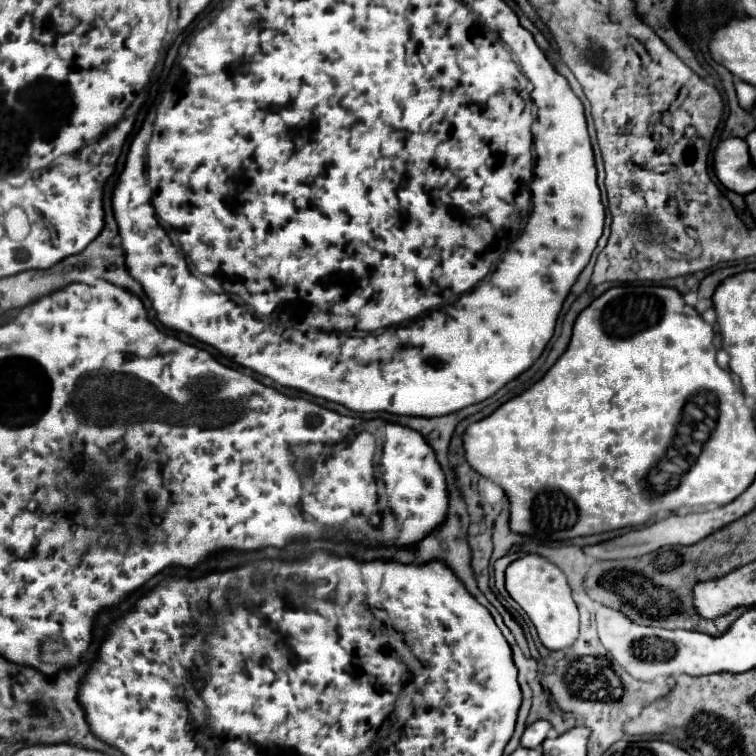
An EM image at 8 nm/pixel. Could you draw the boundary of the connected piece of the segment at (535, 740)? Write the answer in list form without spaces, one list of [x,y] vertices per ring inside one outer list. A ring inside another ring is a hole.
[[[534,721],[532,725],[526,727],[520,745],[526,749],[538,749],[542,745],[542,741],[546,739],[546,733],[550,731],[550,727],[552,725],[548,721]]]

